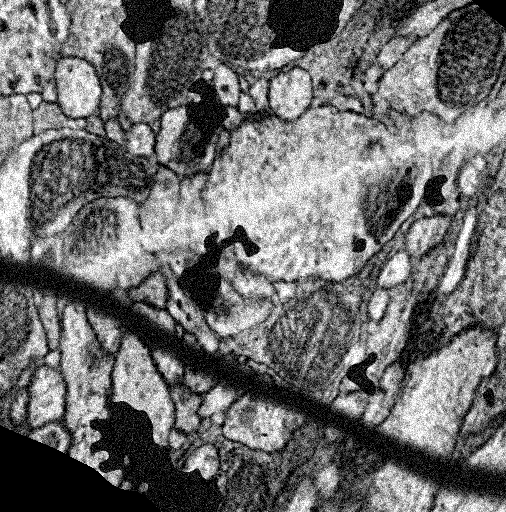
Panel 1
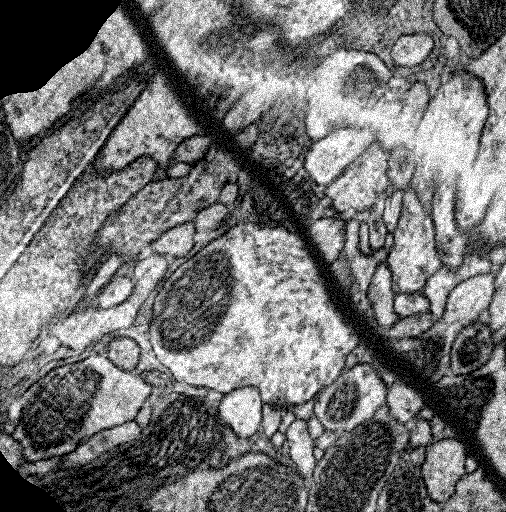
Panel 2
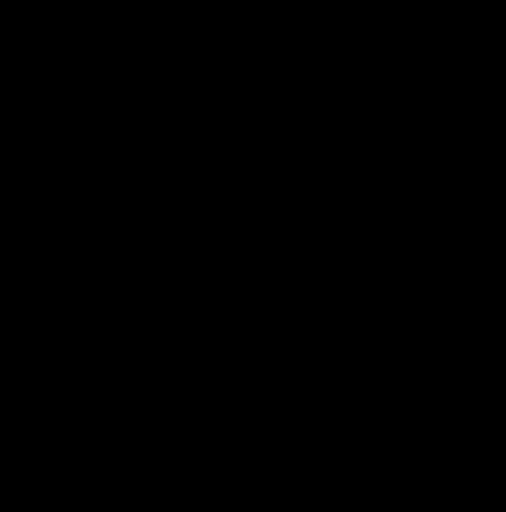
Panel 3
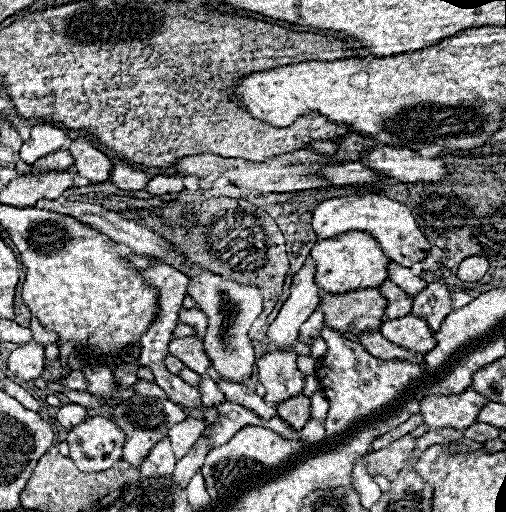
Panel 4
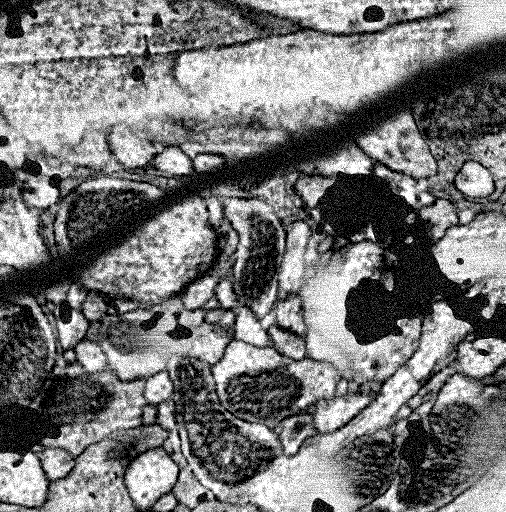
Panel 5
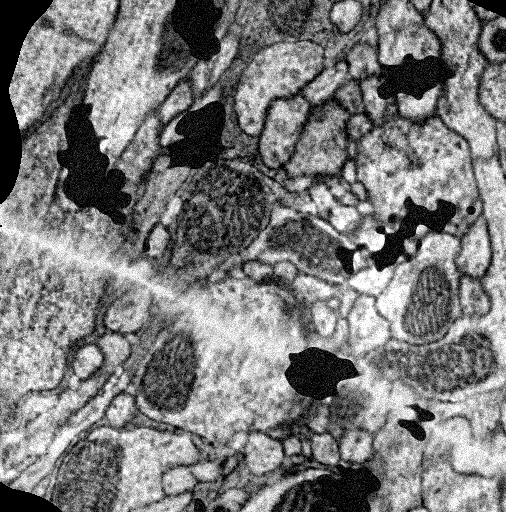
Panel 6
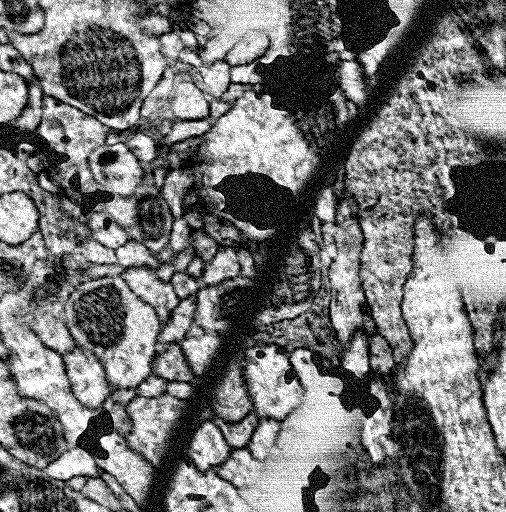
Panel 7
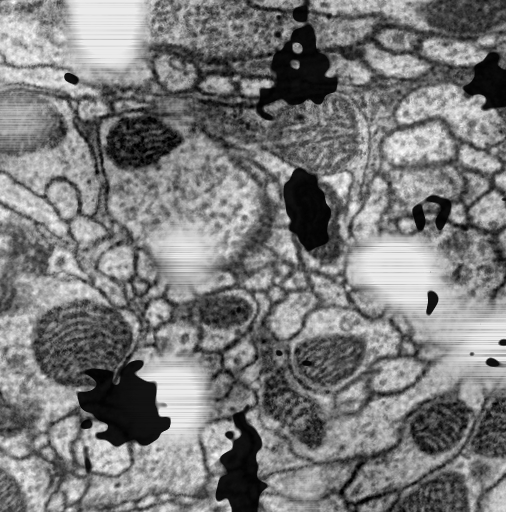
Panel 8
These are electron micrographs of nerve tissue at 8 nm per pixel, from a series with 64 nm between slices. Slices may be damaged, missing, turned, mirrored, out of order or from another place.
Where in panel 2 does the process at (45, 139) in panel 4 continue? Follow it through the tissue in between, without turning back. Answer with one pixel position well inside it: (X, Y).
(121, 290)

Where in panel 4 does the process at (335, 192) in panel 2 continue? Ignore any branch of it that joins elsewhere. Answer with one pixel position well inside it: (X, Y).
(351, 313)

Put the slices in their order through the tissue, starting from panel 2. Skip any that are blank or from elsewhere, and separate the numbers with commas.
2, 1, 5, 6, 8, 7, 4

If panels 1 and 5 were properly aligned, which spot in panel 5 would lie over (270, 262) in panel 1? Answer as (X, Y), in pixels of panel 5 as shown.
(207, 230)

